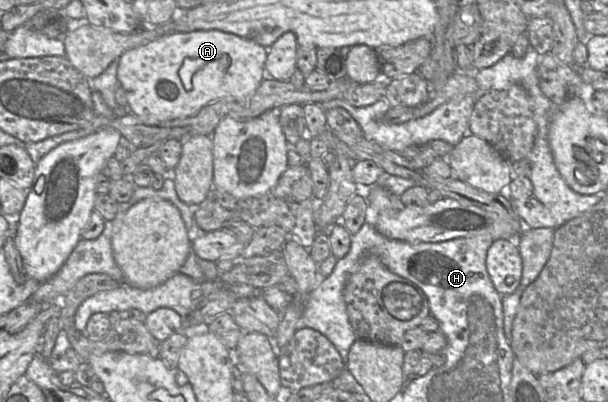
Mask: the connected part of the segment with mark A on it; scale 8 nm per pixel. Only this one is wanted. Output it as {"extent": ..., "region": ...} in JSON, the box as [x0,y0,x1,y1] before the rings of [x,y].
{"extent":[117,30,266,125],"region":[[[198,30],[163,35],[146,45],[125,51],[118,59],[117,79],[126,93],[127,111],[131,111],[141,123],[157,125],[196,115],[201,108],[217,99],[249,102],[263,80],[266,51],[262,45],[234,34]]]}

